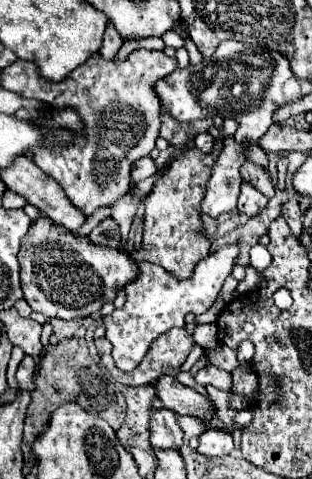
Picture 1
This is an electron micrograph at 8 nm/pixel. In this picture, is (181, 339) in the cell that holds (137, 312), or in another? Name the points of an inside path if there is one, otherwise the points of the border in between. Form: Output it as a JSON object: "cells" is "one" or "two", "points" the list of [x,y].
{"cells":"two","points":[[130,372],[138,367],[144,355],[148,352],[150,345],[159,336],[162,336],[166,331],[174,327],[185,327]]}

